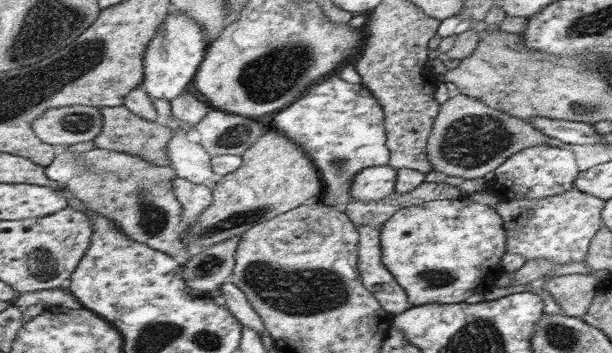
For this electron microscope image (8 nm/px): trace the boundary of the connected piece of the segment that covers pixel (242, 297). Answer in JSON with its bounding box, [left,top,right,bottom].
[221,281,265,333]

